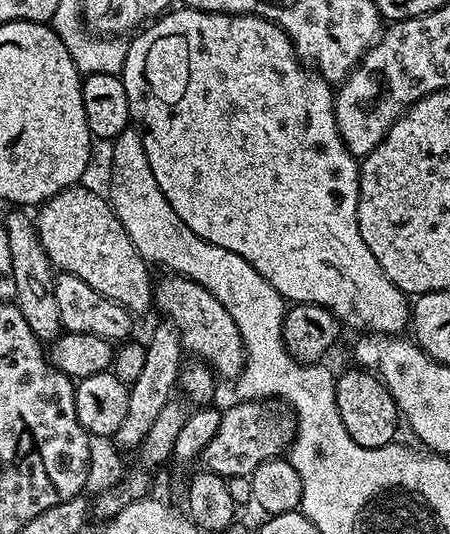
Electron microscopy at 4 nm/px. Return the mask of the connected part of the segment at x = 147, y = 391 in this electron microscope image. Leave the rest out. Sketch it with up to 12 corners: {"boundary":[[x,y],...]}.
{"boundary":[[159,328],[113,437],[138,449],[180,383],[179,333]]}

